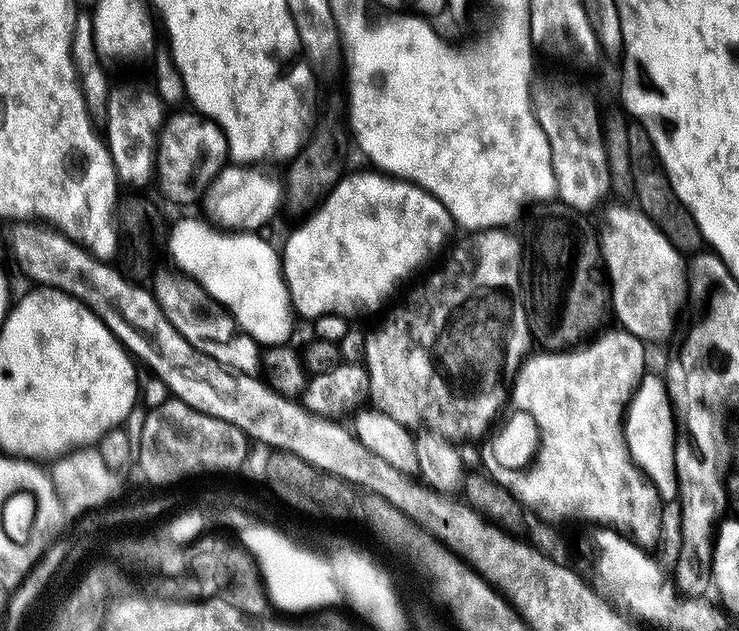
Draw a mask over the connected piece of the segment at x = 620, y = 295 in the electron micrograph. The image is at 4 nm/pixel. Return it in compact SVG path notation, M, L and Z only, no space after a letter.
M610 205L604 212L604 229L598 232L610 312L614 320L616 316L619 327L640 340L668 340L676 328L676 315L684 304L684 295L690 291L686 260L648 215L632 208Z

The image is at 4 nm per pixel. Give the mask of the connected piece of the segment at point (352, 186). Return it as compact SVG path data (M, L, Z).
M371 171L341 175L328 195L285 238L284 248L282 244L284 281L297 317L305 316L308 322L314 322L326 314L355 318L367 312L379 313L399 290L400 283L410 279L447 242L454 221L436 196L407 180Z

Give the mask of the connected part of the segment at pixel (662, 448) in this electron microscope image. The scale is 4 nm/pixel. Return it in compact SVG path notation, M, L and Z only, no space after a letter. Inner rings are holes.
M644 375L624 410L624 441L630 450L632 460L658 490L661 499L666 502L675 501L679 495L676 474L677 435L675 413L663 375Z

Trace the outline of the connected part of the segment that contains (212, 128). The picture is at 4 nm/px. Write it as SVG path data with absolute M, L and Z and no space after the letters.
M184 110L173 111L176 113L174 113L173 116L171 113L171 115L163 121L162 127L159 129L154 153L154 163L156 166L155 179L158 181L158 184L160 180L161 190L164 191L174 203L188 204L192 200L192 184L196 188L201 187L200 189L203 189L205 186L211 185L213 181L221 175L222 169L229 159L228 143L224 137L224 131L222 131L214 121L208 119L207 116L199 115L192 110L187 110L188 112L180 111Z

